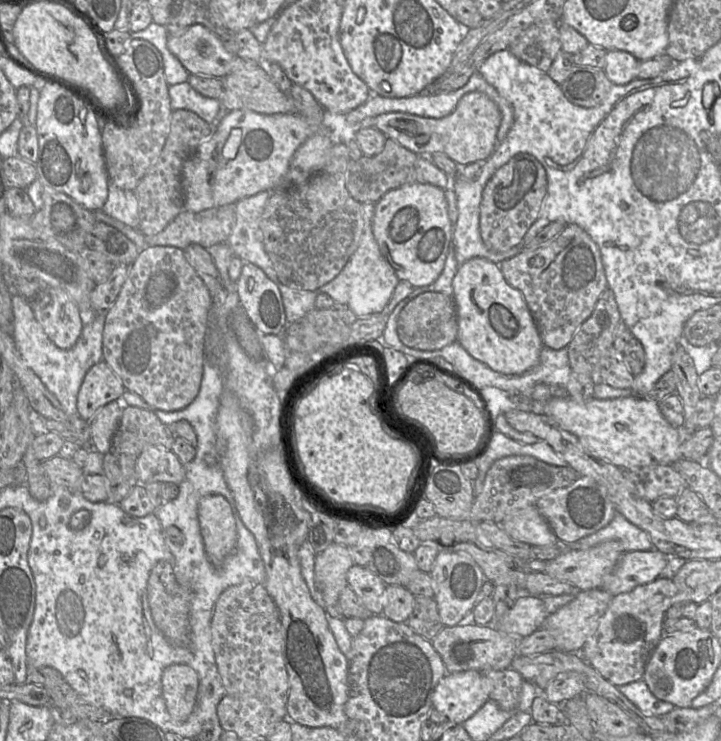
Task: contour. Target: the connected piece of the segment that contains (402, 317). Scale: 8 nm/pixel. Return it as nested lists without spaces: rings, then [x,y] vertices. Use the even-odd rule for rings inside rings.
[[[425,292],[405,305],[397,319],[397,334],[407,347],[421,350],[439,350],[457,341],[458,323],[453,297],[440,292]]]

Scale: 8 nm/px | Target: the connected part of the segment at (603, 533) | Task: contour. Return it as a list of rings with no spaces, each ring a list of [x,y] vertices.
[[[616,513],[611,522],[597,532],[568,544],[571,549],[583,550],[611,540],[619,541],[625,552],[654,548],[647,533],[620,513]]]

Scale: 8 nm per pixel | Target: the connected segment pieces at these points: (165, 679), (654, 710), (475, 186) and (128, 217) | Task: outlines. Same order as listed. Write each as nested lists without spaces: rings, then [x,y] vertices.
[[[172,664],[162,673],[162,695],[170,716],[179,722],[192,713],[199,687],[197,672],[186,664]]]
[[[643,680],[617,687],[618,690],[633,703],[643,714],[663,716],[671,712],[675,706],[669,702],[658,700]]]
[[[508,154],[502,156],[499,159],[497,158],[491,164],[489,162],[485,171],[483,171],[484,166],[482,167],[482,170],[477,178],[466,179],[459,175],[456,175],[455,177],[450,177],[451,178],[450,187],[453,189],[455,193],[458,207],[458,217],[452,230],[452,247],[454,249],[458,265],[463,264],[467,260],[474,257],[486,258],[496,264],[500,264],[502,261],[514,257],[522,250],[521,246],[514,246],[511,249],[504,252],[492,252],[489,249],[487,249],[480,235],[479,218],[480,218],[480,203],[482,199],[483,189],[488,180],[494,174],[494,172],[507,163],[506,162],[507,158]]]
[[[109,182],[108,197],[101,210],[132,228],[139,227],[138,201],[132,190],[121,189]]]

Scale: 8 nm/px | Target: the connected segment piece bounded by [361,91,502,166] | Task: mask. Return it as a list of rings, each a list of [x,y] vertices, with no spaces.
[[[474,91],[462,96],[454,111],[442,118],[422,117],[405,112],[388,112],[365,119],[361,126],[371,126],[383,132],[418,156],[444,153],[458,166],[476,161],[485,162],[494,152],[498,141],[497,131],[501,124],[498,105],[486,94]]]

